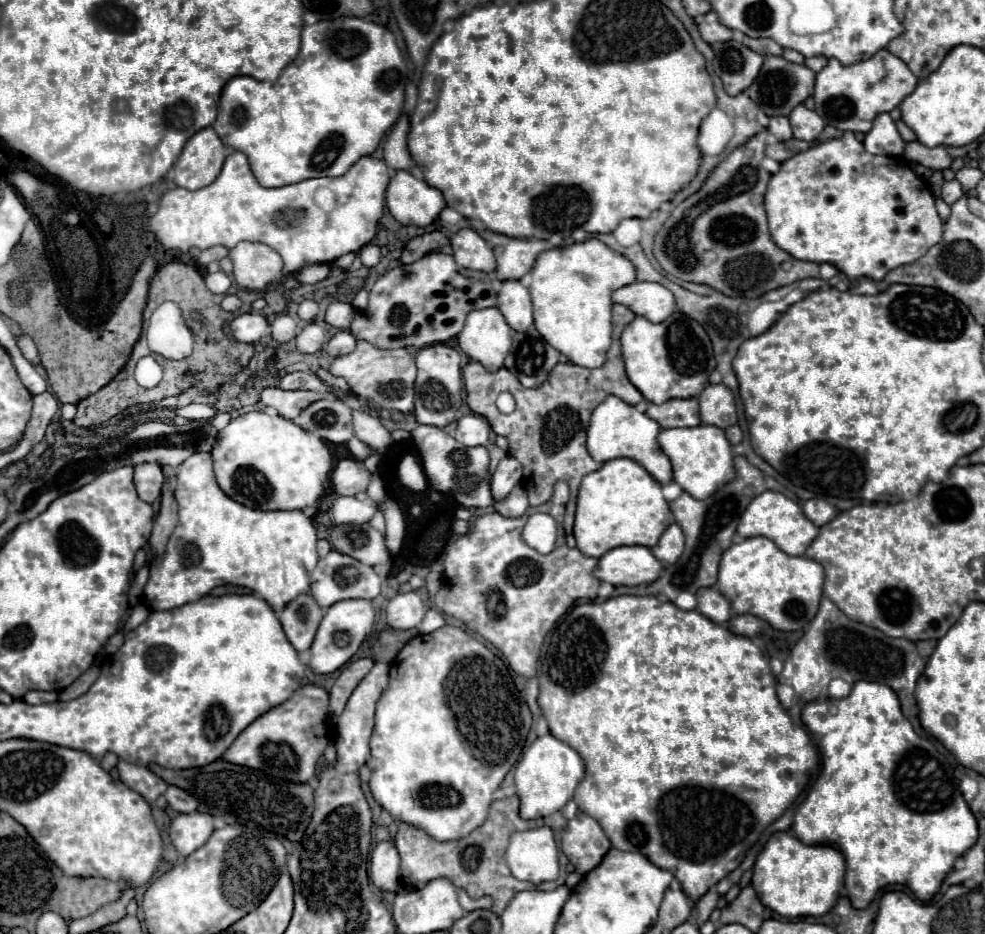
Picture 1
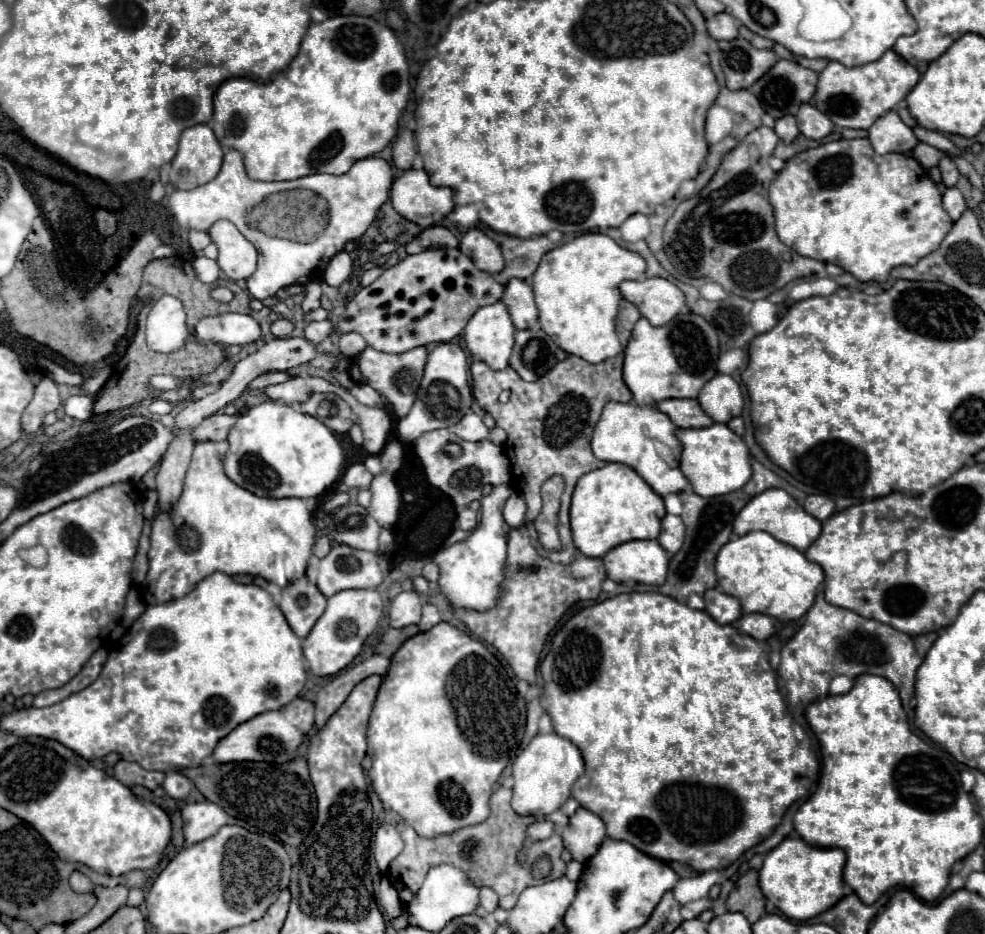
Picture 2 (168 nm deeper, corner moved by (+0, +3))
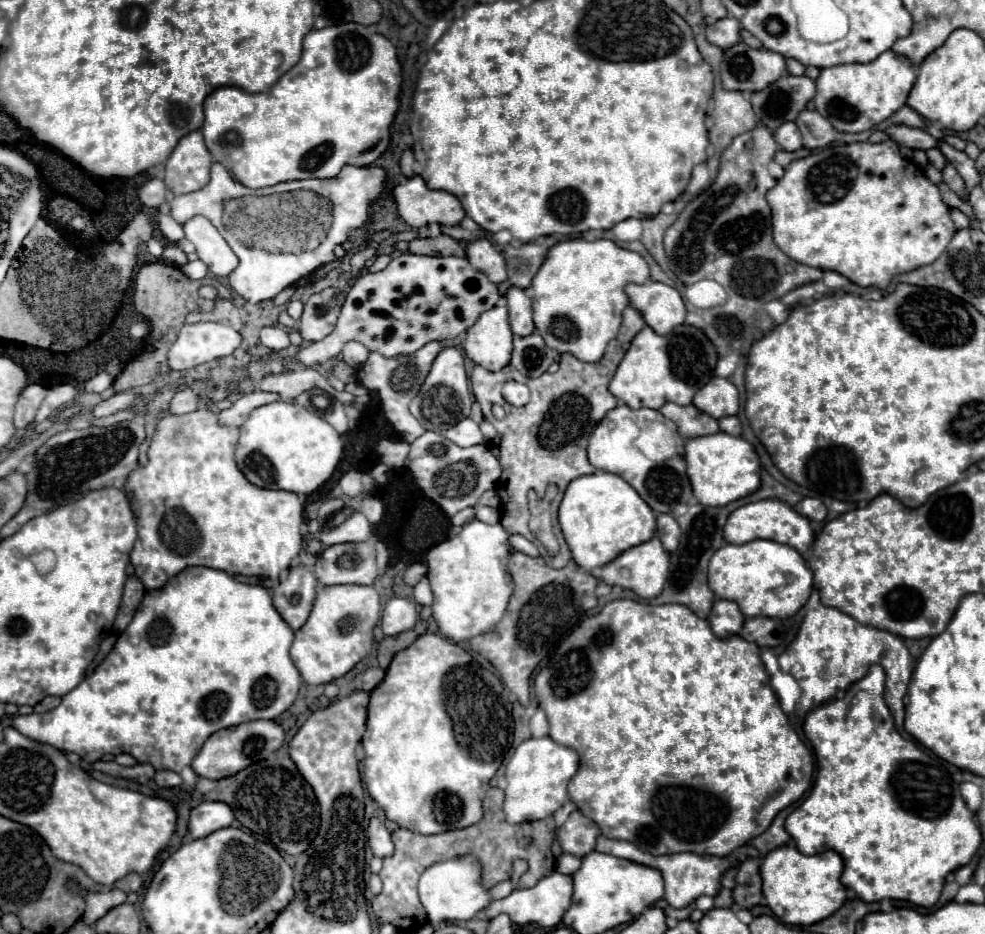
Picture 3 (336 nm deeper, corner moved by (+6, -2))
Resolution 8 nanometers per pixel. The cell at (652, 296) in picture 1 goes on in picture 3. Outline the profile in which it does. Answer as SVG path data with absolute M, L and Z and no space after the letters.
M647 281L643 285L627 285L625 293L629 295L631 305L657 335L665 335L673 327L685 323L687 309L677 289L665 283Z

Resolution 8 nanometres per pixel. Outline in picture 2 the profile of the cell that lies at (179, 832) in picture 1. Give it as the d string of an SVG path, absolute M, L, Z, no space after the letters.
M213 802L185 804L181 816L183 816L183 834L187 844L197 844L199 840L213 836L221 826L229 822L225 810Z

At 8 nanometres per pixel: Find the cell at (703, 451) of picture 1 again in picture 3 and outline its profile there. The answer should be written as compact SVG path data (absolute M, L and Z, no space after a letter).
M715 433L705 437L689 439L685 445L685 461L687 461L687 477L693 487L693 495L701 505L723 507L731 501L747 497L755 493L761 485L761 463L751 443L743 437L733 437L729 433Z

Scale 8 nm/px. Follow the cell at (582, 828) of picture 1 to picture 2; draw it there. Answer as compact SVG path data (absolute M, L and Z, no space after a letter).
M577 808L577 812L569 818L567 828L563 830L565 848L571 852L573 860L581 864L585 864L591 856L595 856L603 838L605 838L603 820L585 808Z

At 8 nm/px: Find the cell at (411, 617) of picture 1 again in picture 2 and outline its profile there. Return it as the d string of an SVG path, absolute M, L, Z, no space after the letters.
M413 590L413 592L401 592L389 608L389 620L393 628L405 628L409 624L419 624L421 620L421 596Z

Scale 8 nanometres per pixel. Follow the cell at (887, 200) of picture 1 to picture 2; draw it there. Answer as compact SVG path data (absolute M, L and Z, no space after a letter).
M867 138L861 140L835 140L817 148L799 152L787 160L785 168L769 186L769 202L775 214L775 230L783 244L797 254L821 260L839 262L845 272L859 282L885 282L891 268L901 264L917 264L919 258L939 248L945 234L951 230L953 220L941 206L941 194L921 164L905 154L877 154Z

